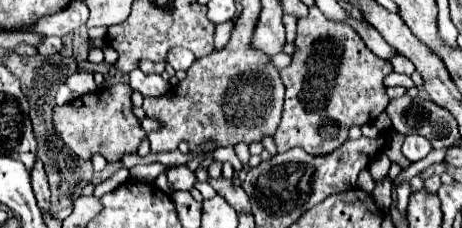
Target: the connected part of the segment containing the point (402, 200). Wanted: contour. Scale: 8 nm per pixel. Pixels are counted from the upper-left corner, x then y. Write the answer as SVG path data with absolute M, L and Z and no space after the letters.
M402 181L402 183L398 183L398 187L396 187L396 193L398 193L398 209L400 209L400 211L406 211L408 197L410 197L410 193L412 193L412 189L410 189L410 183L408 183L408 181Z

